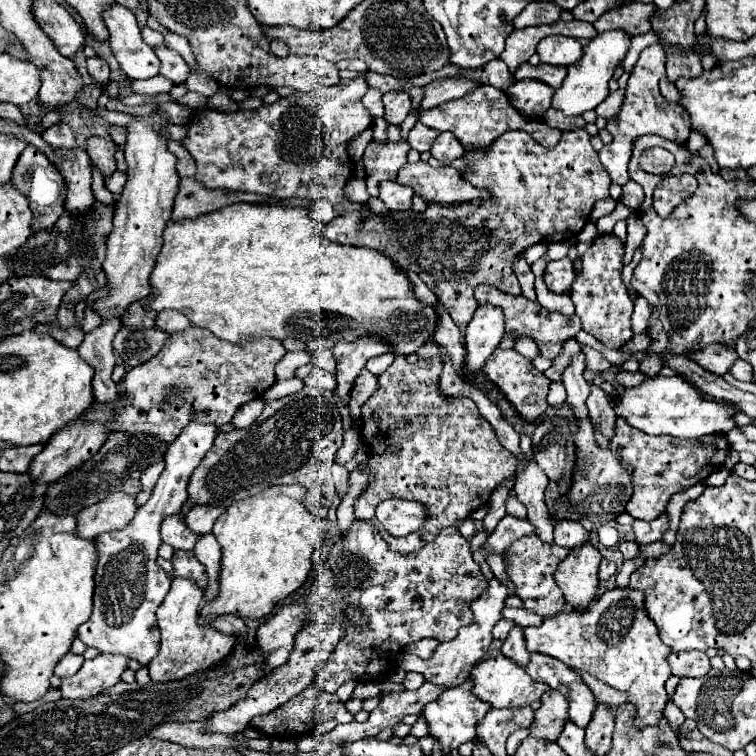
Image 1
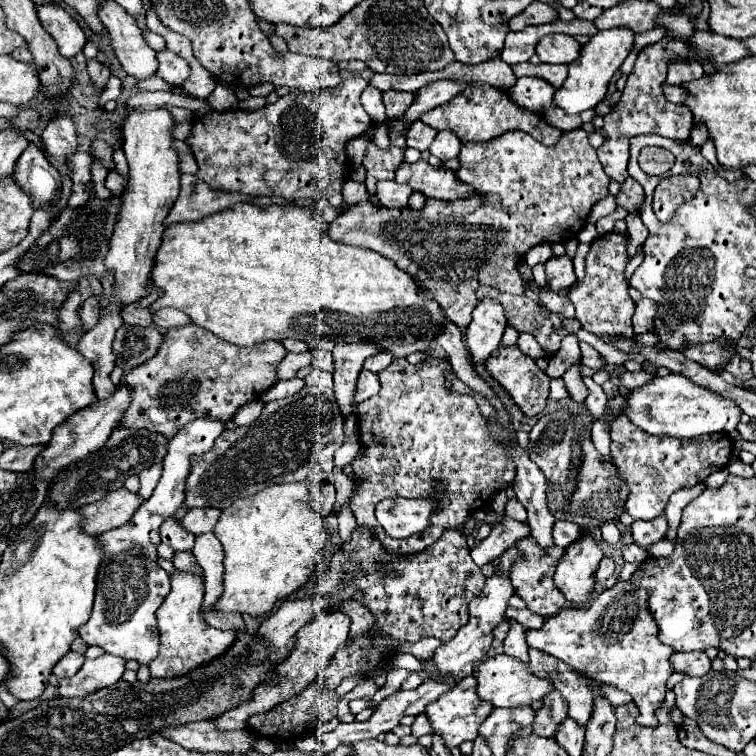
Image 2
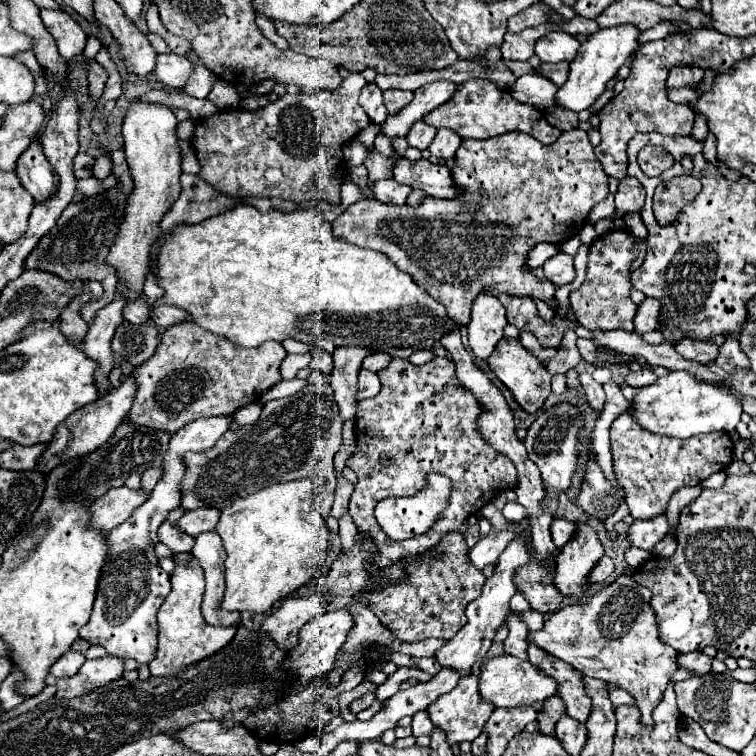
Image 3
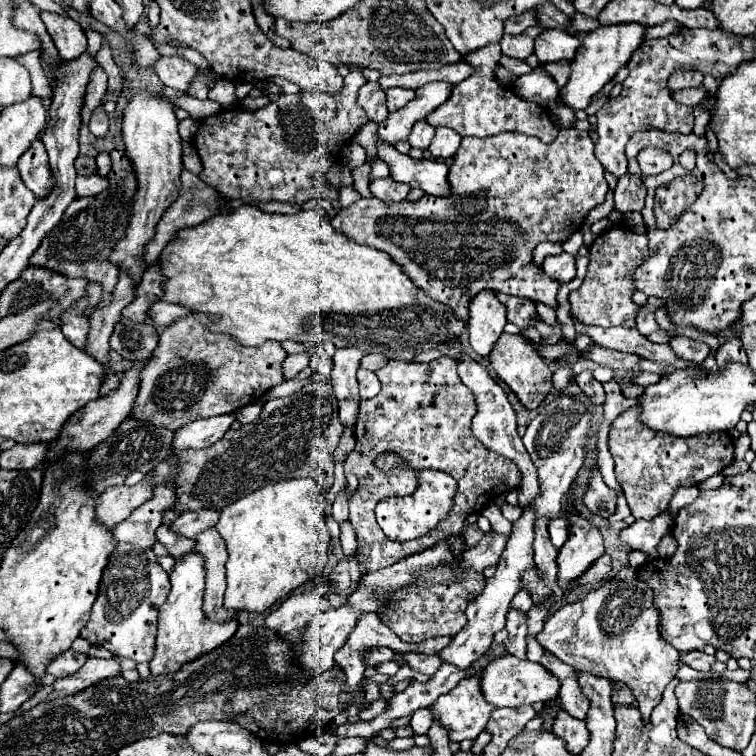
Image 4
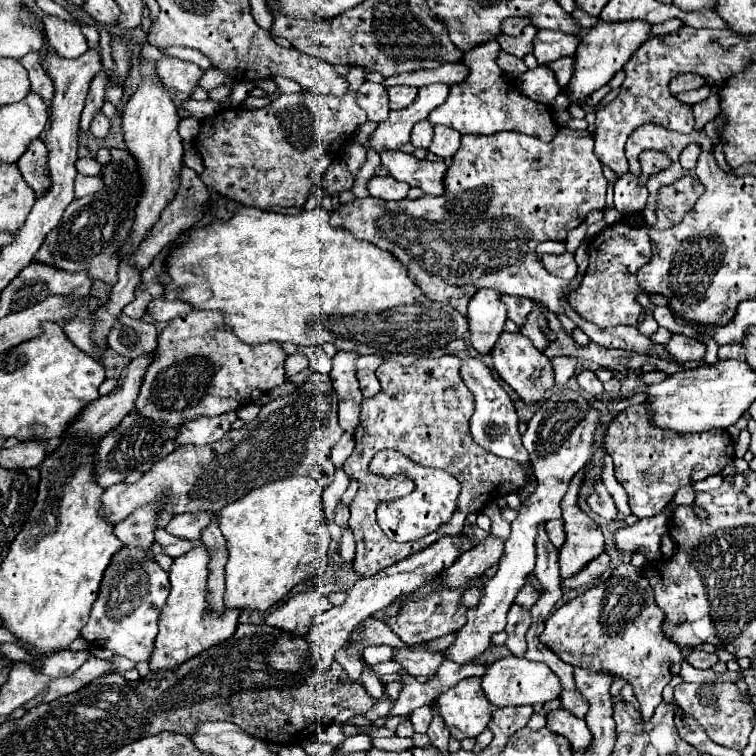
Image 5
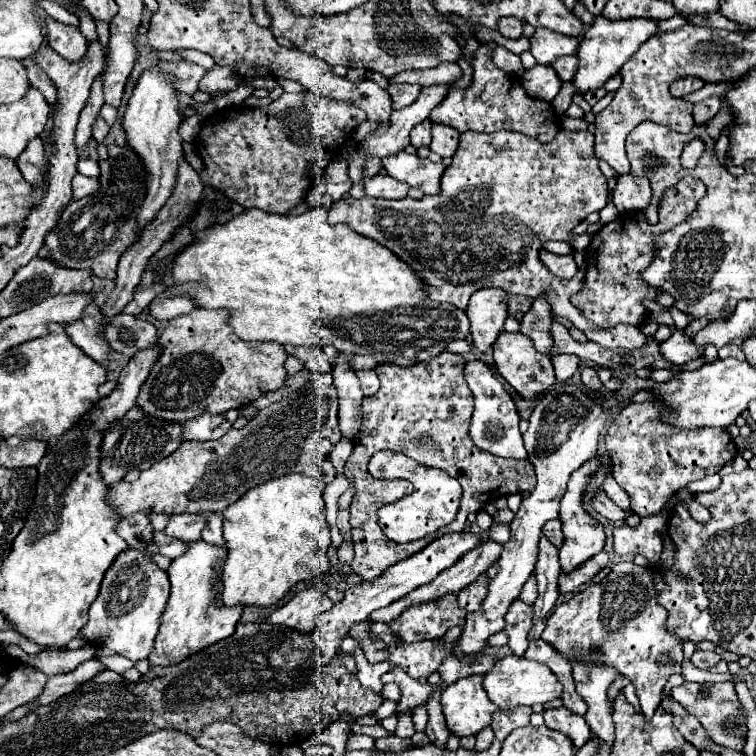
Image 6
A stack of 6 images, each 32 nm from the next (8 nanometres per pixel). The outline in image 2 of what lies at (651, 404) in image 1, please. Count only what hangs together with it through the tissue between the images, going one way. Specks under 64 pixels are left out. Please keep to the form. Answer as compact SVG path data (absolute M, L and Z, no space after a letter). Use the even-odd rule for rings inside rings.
M680 374L670 376L656 376L652 382L634 388L626 396L626 404L622 408L624 416L630 418L632 424L636 424L640 430L648 434L664 434L674 438L698 438L702 434L714 434L714 432L732 432L736 428L736 422L742 414L742 410L734 404L730 398L722 398L706 388L700 388L692 380Z

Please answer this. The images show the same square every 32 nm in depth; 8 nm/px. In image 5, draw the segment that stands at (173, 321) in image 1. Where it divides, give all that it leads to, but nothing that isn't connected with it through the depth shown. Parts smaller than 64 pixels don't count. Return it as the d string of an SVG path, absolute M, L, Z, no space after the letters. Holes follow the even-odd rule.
M156 298L152 300L152 304L148 306L148 314L158 322L158 324L168 324L170 320L174 320L176 316L184 316L192 312L188 308L188 304L180 302L180 300L174 300L174 302L168 302L164 298Z

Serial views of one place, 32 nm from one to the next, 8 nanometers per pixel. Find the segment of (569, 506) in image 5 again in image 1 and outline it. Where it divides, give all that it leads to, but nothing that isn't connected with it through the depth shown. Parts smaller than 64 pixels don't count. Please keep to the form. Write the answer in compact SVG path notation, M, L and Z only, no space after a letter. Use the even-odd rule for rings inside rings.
M586 544L582 548L574 548L572 556L562 560L556 570L556 584L562 588L566 602L578 612L584 612L598 594L600 560L600 552L594 550L592 544Z

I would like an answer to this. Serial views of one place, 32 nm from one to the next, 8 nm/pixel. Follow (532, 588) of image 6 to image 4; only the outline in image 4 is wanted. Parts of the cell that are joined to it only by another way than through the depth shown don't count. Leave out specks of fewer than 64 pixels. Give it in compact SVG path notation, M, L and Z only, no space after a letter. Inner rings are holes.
M520 590L514 598L512 598L512 608L516 610L522 610L522 612L528 612L532 608L532 598L526 590Z

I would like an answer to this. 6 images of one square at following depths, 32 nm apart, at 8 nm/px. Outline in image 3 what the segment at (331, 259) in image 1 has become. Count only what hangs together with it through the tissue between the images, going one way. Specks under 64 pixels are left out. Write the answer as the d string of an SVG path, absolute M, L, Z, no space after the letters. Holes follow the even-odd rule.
M236 204L232 210L206 218L204 222L198 224L178 224L168 238L164 240L164 244L158 250L156 256L156 270L154 270L156 278L158 278L158 286L164 290L164 296L158 298L154 302L154 306L160 304L170 304L176 308L184 308L192 320L196 324L200 324L202 328L208 328L210 332L224 336L226 340L244 346L244 348L254 348L260 346L266 340L276 340L282 342L286 338L294 338L300 340L308 346L316 344L318 340L330 340L336 346L368 346L374 348L376 352L386 352L392 358L410 358L414 352L418 350L430 350L432 342L438 342L440 336L444 336L444 332L450 332L452 328L458 328L458 324L454 320L448 320L448 314L444 312L442 304L436 302L432 296L428 296L420 286L416 286L412 282L412 278L406 272L400 272L396 268L396 264L392 264L392 260L388 260L386 256L380 256L380 252L368 250L368 248L360 248L354 244L348 244L344 240L336 240L332 236L332 228L328 222L324 222L318 214L316 208L298 208L294 212L282 212L282 210L270 210L270 212L260 212L254 206L248 204Z

